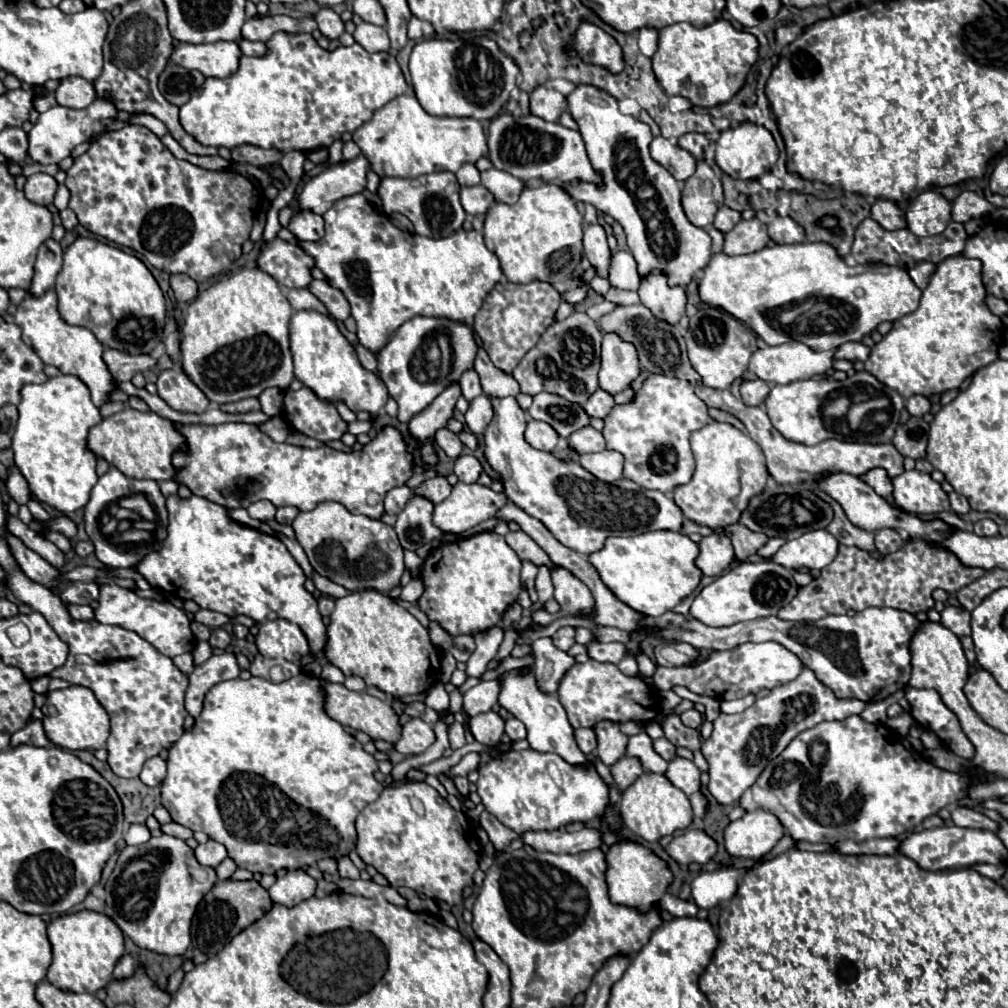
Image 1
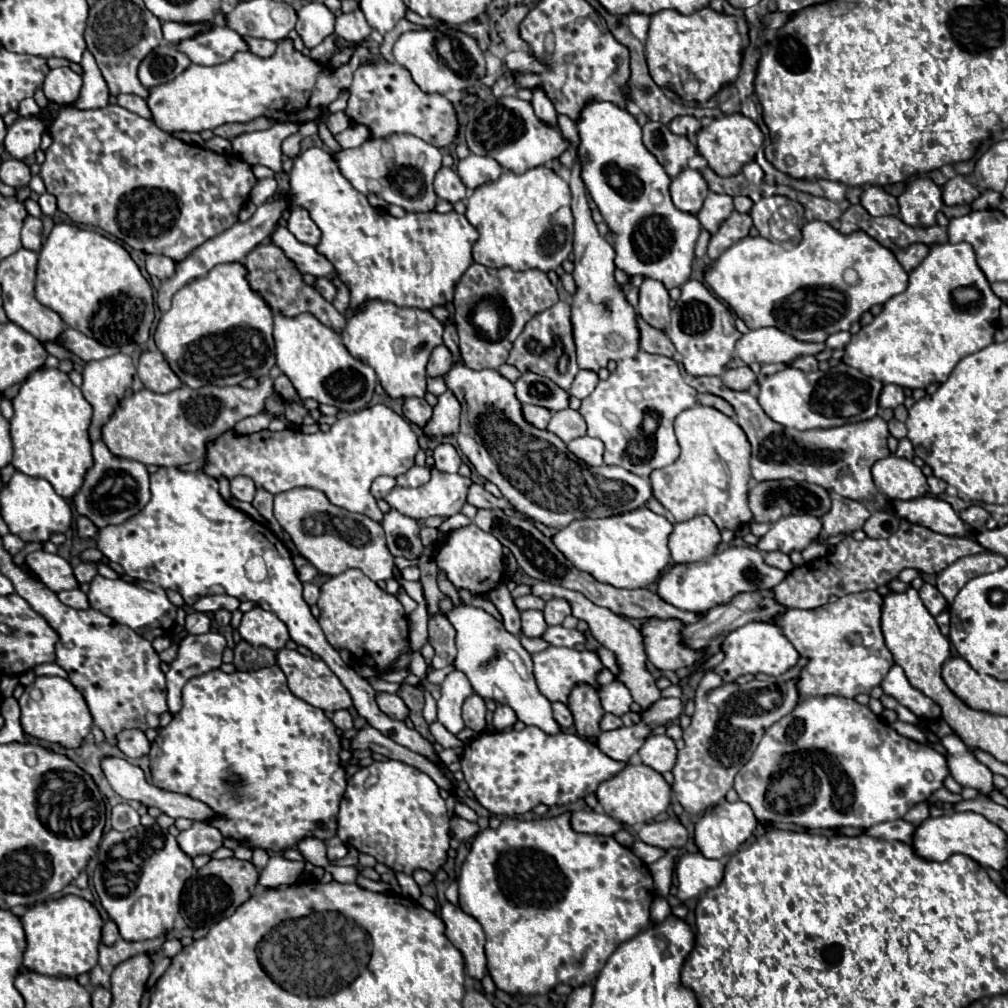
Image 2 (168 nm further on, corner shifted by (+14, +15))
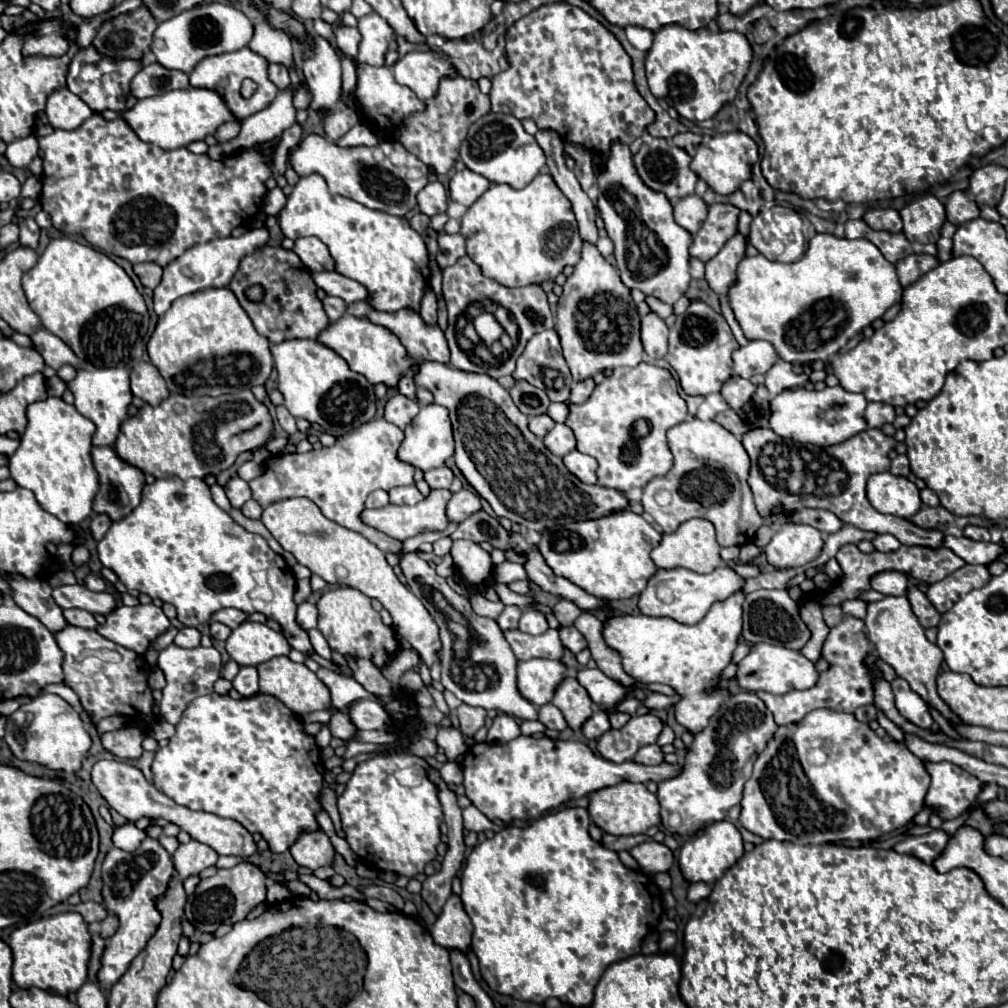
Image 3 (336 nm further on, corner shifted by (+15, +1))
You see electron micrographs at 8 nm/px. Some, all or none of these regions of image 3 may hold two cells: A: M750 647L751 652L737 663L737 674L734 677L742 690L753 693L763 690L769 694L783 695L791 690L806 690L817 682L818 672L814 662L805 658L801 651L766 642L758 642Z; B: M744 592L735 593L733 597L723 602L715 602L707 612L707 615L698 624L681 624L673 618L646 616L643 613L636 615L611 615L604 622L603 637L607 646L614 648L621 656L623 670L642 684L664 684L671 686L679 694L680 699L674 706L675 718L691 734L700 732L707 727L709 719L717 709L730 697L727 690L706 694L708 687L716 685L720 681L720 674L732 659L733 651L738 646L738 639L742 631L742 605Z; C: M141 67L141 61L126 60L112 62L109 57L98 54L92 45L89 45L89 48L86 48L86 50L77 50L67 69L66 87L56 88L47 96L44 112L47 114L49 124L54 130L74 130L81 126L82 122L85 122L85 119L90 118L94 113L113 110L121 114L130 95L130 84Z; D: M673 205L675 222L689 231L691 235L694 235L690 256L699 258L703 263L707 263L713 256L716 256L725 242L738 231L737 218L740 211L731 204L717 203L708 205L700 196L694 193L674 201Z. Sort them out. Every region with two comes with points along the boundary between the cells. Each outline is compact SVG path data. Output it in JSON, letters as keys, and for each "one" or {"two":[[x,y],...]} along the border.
{"A":"one","B":"one","C":{"two":[[65,87],[68,87],[93,113]]},"D":{"two":[[708,205],[705,219],[693,234]]}}

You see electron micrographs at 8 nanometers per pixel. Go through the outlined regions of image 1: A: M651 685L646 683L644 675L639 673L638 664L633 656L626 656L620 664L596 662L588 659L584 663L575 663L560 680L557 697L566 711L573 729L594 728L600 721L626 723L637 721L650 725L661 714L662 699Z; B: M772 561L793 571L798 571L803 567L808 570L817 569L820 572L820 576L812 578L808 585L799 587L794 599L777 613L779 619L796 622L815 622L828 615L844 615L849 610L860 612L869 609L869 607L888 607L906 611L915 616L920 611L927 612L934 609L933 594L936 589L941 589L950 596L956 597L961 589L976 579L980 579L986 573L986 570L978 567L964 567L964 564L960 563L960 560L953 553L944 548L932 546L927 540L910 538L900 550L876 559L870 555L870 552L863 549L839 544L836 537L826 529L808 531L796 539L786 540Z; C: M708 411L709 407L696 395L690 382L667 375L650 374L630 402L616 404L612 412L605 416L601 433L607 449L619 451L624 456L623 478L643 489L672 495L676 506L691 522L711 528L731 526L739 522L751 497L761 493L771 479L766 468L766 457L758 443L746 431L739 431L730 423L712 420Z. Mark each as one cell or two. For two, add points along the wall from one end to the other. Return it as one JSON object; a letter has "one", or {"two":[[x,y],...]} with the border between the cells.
{"A":{"two":[[617,668],[629,675],[636,674],[638,671]]},"B":{"two":[[839,544],[837,555],[819,570]]},"C":{"two":[[712,421],[704,424],[689,436],[694,470],[689,480],[680,484],[672,494]]}}

